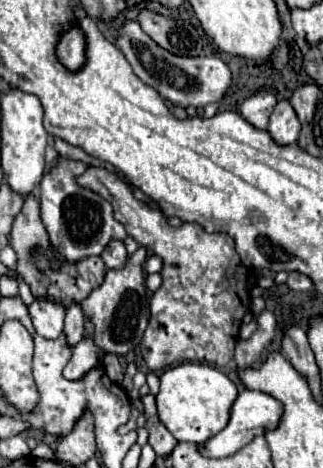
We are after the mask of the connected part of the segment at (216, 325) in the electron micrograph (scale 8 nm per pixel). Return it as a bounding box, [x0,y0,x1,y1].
[78,167,270,371]

